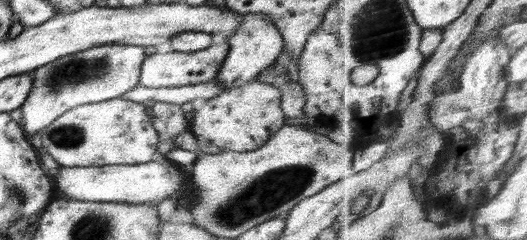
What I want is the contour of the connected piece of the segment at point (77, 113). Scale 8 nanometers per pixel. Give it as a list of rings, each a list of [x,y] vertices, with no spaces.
[[[115,98],[82,104],[60,115],[42,131],[44,152],[64,167],[87,167],[117,164],[144,164],[160,147],[149,110],[130,100]]]

